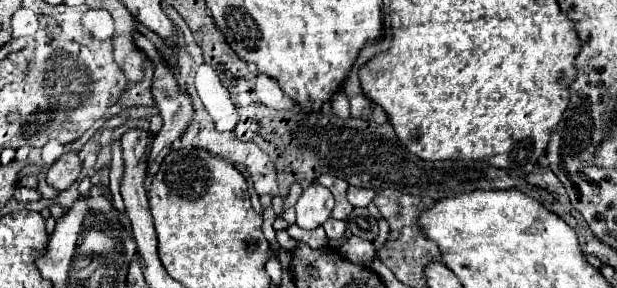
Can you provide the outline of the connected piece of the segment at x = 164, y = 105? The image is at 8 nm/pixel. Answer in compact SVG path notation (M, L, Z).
M139 30L133 34L133 38L135 38L135 44L137 44L139 48L143 48L143 50L147 52L147 56L151 58L151 62L155 64L153 98L155 98L155 106L159 108L161 118L163 118L163 128L161 128L161 132L155 136L153 148L149 150L149 176L155 176L157 170L159 170L159 166L161 166L161 160L163 160L163 158L167 156L167 152L169 152L171 142L177 140L179 136L183 136L183 132L187 130L187 126L189 126L189 122L191 122L191 118L193 118L193 108L191 108L191 98L189 98L185 92L179 92L177 76L175 76L175 72L173 72L169 66L165 66L165 60L163 60L163 56L161 56L157 44L155 44L149 36L141 34Z

